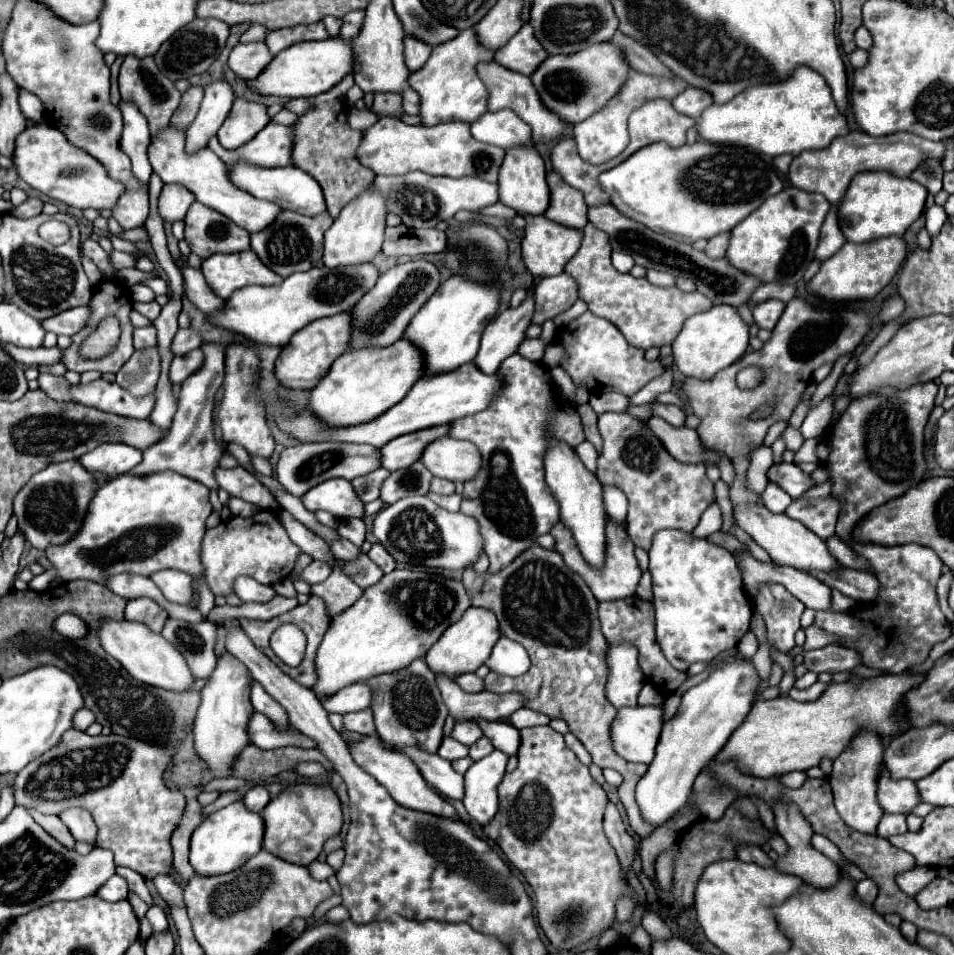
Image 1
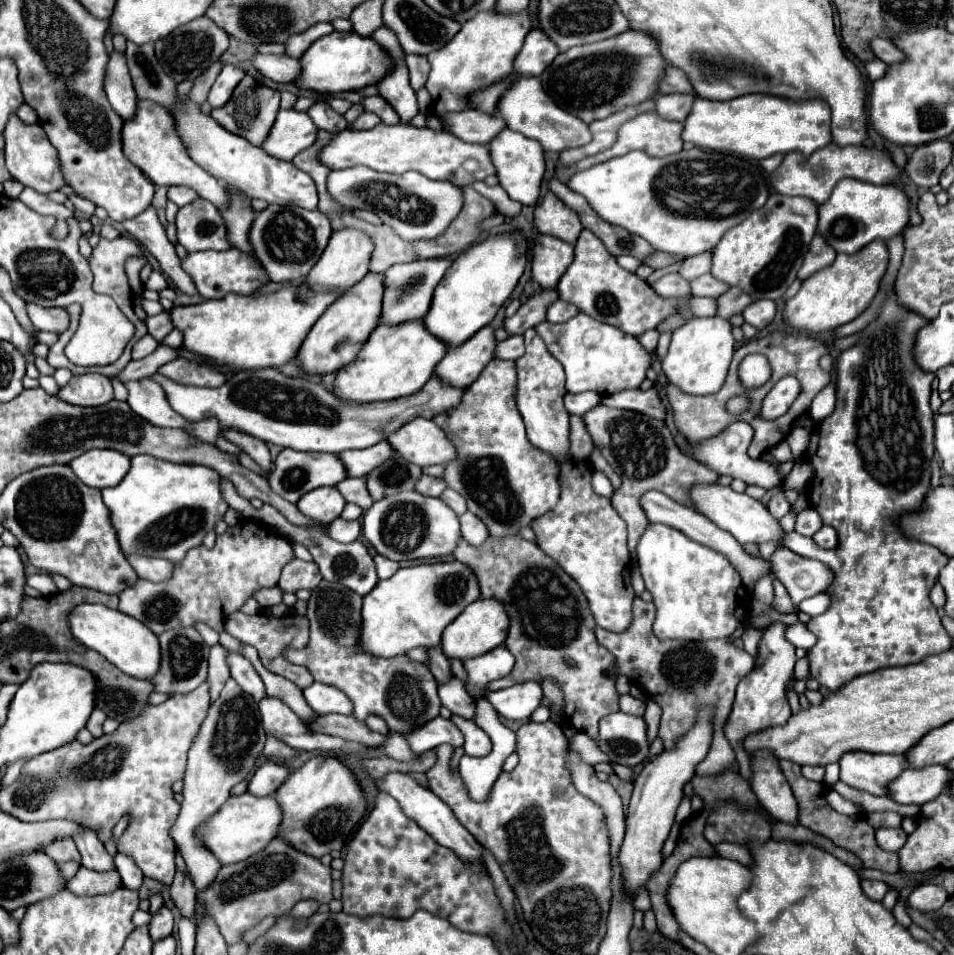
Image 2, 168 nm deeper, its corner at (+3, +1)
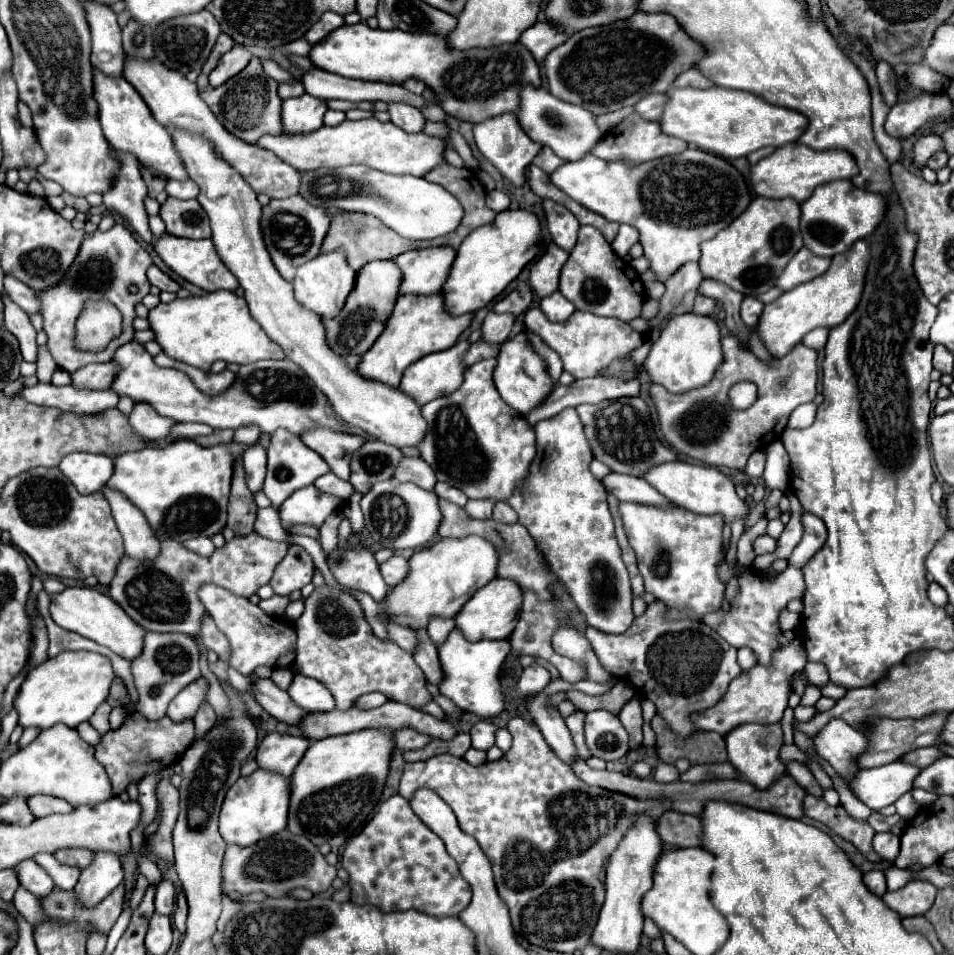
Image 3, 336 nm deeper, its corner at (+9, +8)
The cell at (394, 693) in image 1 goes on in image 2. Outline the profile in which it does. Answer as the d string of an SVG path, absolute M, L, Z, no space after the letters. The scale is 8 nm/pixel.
M321 581L319 587L311 591L307 615L311 621L309 645L305 649L289 647L283 651L283 657L289 663L309 667L315 681L345 691L355 705L353 715L357 719L379 715L385 719L389 731L407 735L439 717L441 701L437 695L437 681L429 667L411 661L405 655L399 655L397 659L373 659L371 655L361 655L357 651L357 631L361 627L361 597L357 593L341 583Z

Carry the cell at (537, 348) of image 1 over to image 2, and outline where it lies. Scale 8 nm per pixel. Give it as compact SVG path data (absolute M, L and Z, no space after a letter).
M511 335L509 339L501 341L497 345L497 353L495 353L495 357L499 357L499 359L511 359L511 361L517 361L521 355L525 355L523 335Z

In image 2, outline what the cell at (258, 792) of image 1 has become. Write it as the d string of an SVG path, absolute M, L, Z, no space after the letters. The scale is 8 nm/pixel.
M265 761L257 771L255 775L251 777L249 781L249 787L247 791L253 793L255 797L267 797L267 795L273 795L279 785L285 781L289 769L281 763L275 763L275 761Z

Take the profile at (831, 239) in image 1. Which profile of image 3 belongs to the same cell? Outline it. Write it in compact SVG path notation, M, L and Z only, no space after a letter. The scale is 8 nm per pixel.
M801 248L789 260L787 268L783 270L783 274L775 280L775 286L781 288L783 292L789 292L791 288L821 276L829 268L829 264L831 264L831 260L819 258L819 256L811 256L811 252L807 252L807 248Z

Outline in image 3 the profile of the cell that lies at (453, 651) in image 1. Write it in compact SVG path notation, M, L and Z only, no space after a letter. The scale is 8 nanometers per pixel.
M493 578L487 586L479 588L477 594L465 604L465 608L455 616L455 624L469 640L501 640L509 638L517 624L517 616L521 610L521 588L515 580Z

